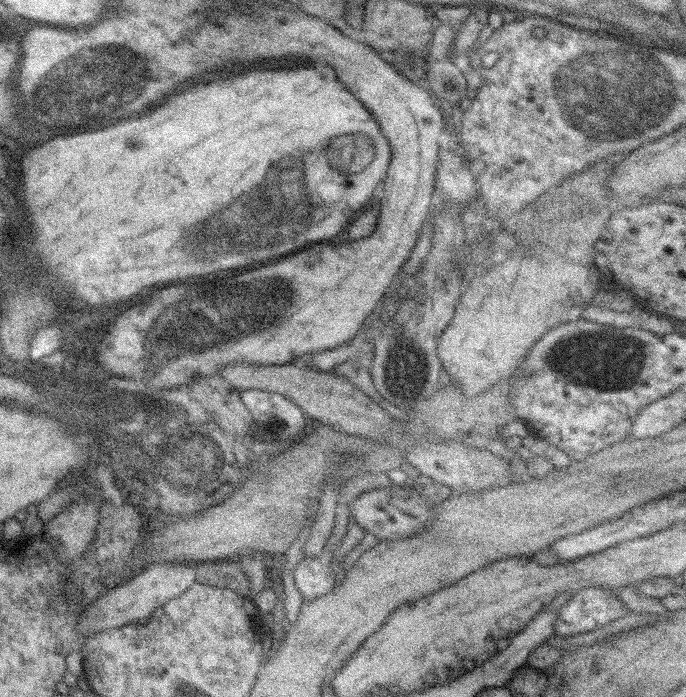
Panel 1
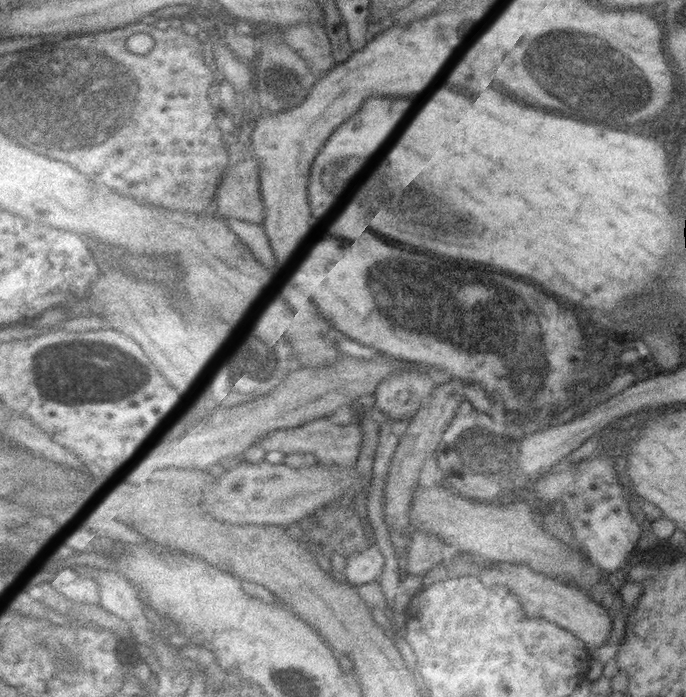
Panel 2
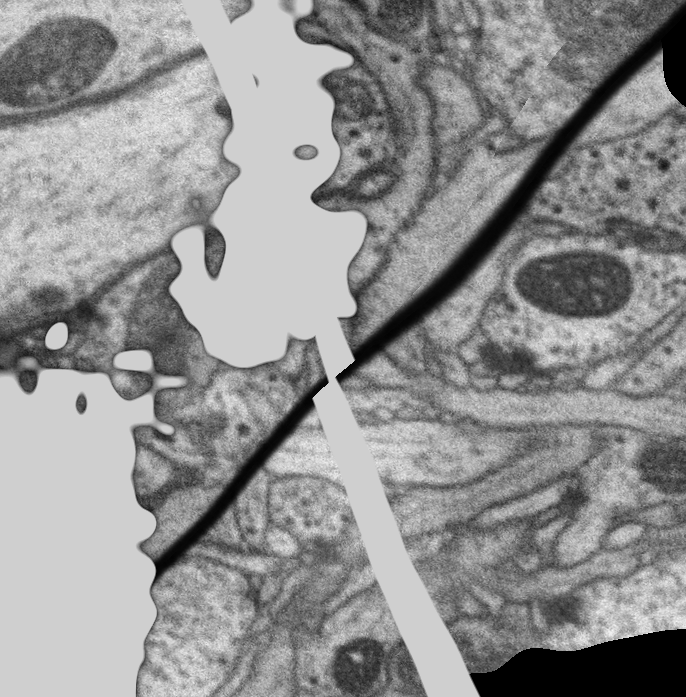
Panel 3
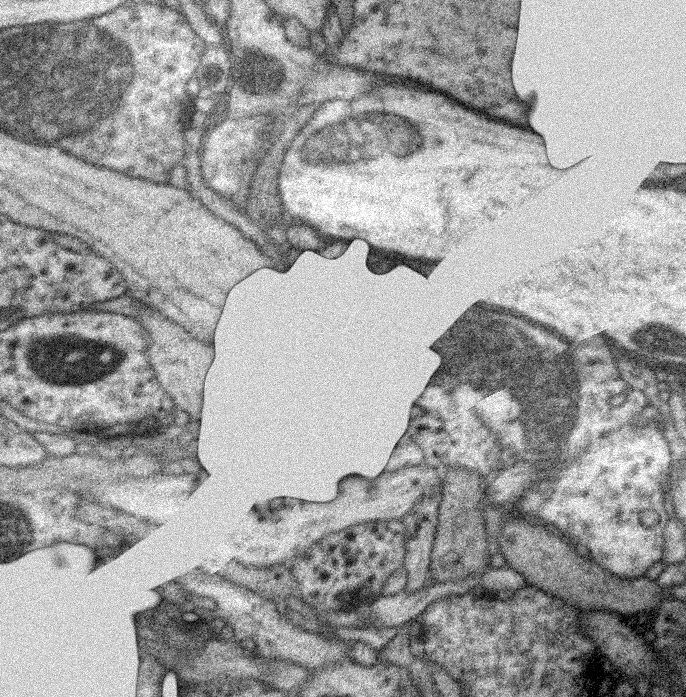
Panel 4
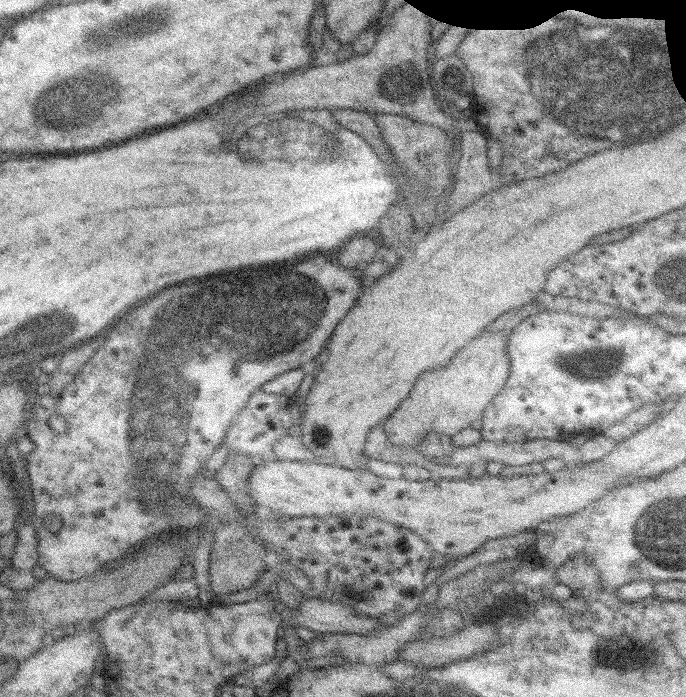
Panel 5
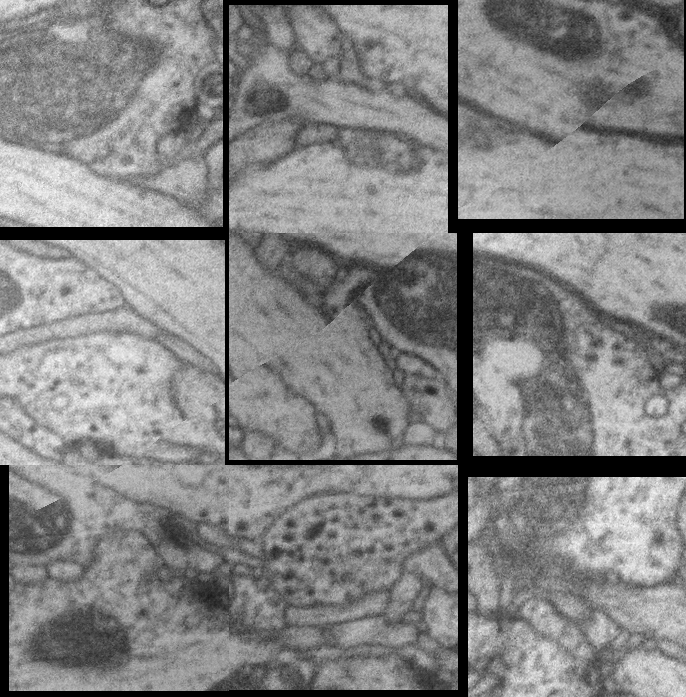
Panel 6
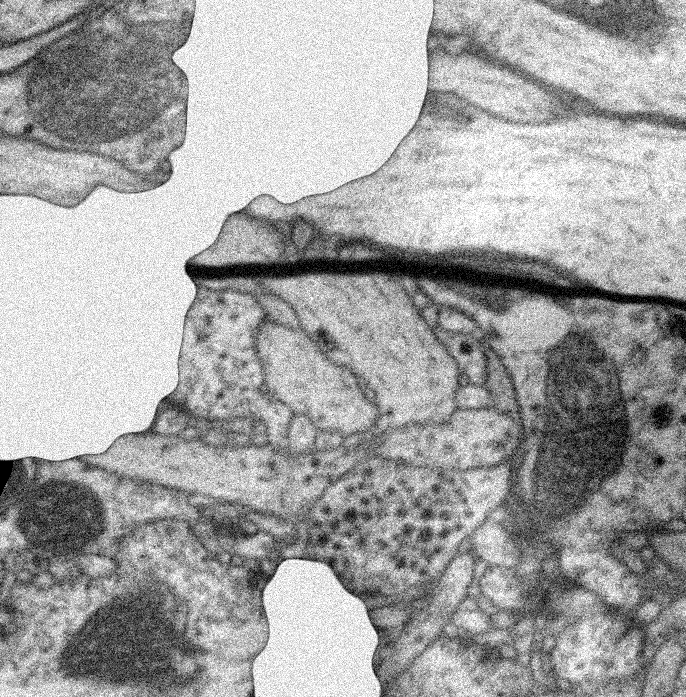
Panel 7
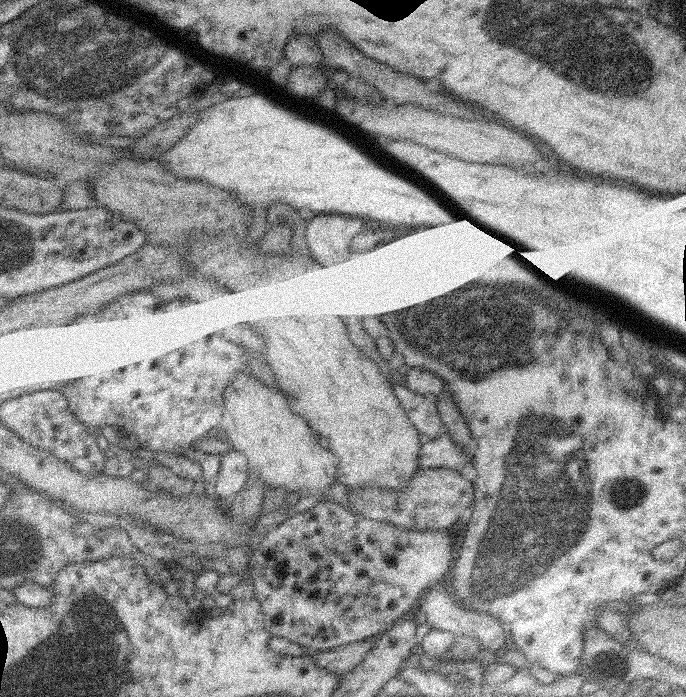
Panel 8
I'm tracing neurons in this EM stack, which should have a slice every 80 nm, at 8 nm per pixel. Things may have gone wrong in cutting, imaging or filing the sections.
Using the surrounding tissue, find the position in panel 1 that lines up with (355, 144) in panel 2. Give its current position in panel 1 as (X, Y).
(336, 120)

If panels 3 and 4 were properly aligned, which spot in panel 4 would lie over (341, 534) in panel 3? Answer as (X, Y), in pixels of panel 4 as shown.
(335, 586)

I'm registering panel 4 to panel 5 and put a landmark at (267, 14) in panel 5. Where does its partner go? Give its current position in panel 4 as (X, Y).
(395, 8)

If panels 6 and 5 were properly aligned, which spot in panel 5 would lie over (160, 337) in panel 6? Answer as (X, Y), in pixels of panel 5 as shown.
(507, 322)

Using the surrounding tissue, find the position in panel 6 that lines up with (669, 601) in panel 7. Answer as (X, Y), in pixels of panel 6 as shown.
(624, 662)

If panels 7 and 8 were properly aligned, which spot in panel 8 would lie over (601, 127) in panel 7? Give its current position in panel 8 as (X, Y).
(556, 176)

